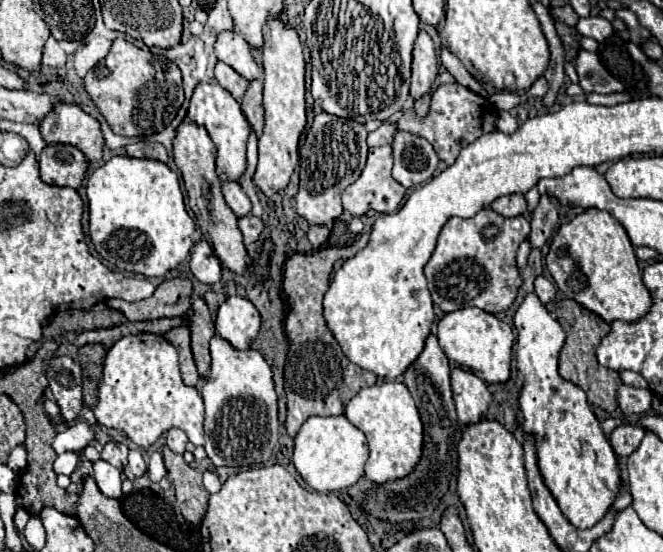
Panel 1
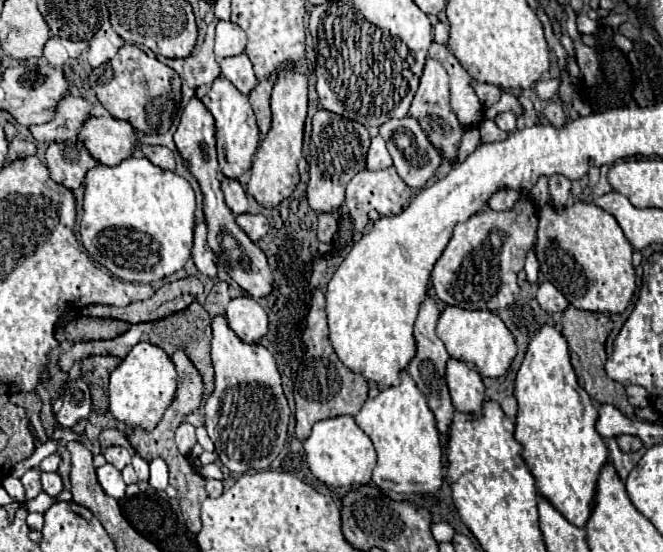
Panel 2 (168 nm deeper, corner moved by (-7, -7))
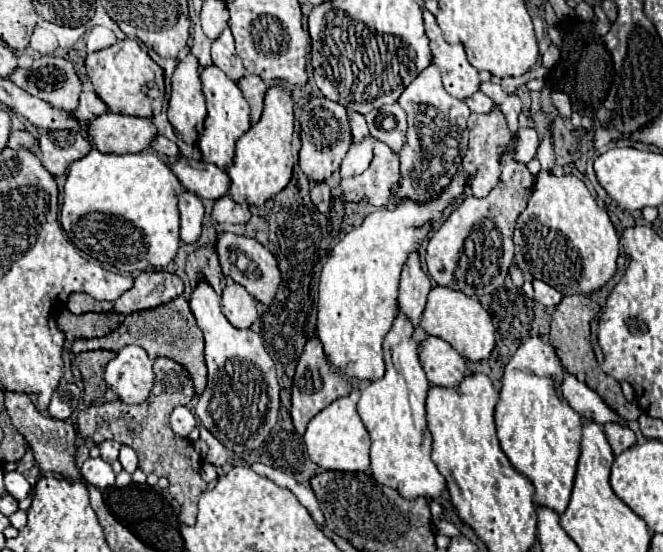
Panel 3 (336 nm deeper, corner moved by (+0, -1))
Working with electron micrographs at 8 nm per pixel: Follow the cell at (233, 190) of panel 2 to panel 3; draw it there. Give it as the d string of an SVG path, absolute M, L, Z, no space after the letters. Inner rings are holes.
M178 157L178 161L172 165L172 171L180 179L180 183L194 195L202 199L216 201L218 197L228 195L230 191L230 177L224 169L218 169L216 165L194 161L186 157Z

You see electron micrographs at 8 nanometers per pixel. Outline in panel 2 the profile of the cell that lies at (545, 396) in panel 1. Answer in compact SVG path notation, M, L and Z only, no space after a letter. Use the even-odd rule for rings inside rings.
M545 325L531 339L517 371L515 397L519 403L515 439L523 447L521 457L535 477L537 491L569 523L583 527L591 513L597 475L609 459L609 449L595 431L597 407L581 391L569 361L567 341L555 327Z

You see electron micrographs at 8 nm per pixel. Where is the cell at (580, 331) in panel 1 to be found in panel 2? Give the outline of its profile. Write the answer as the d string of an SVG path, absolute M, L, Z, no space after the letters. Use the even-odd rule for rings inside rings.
M569 305L565 311L563 311L563 317L561 317L561 323L563 323L563 337L567 339L569 343L569 355L571 355L571 365L577 373L577 379L581 383L581 387L589 393L591 399L599 401L599 403L611 403L615 405L617 409L623 411L623 415L627 415L629 419L635 419L635 407L627 401L627 395L625 395L625 387L615 383L613 379L609 379L605 375L605 339L609 335L609 331L613 329L613 321L607 313L593 313L593 311L581 311L581 309L575 309L573 305Z

